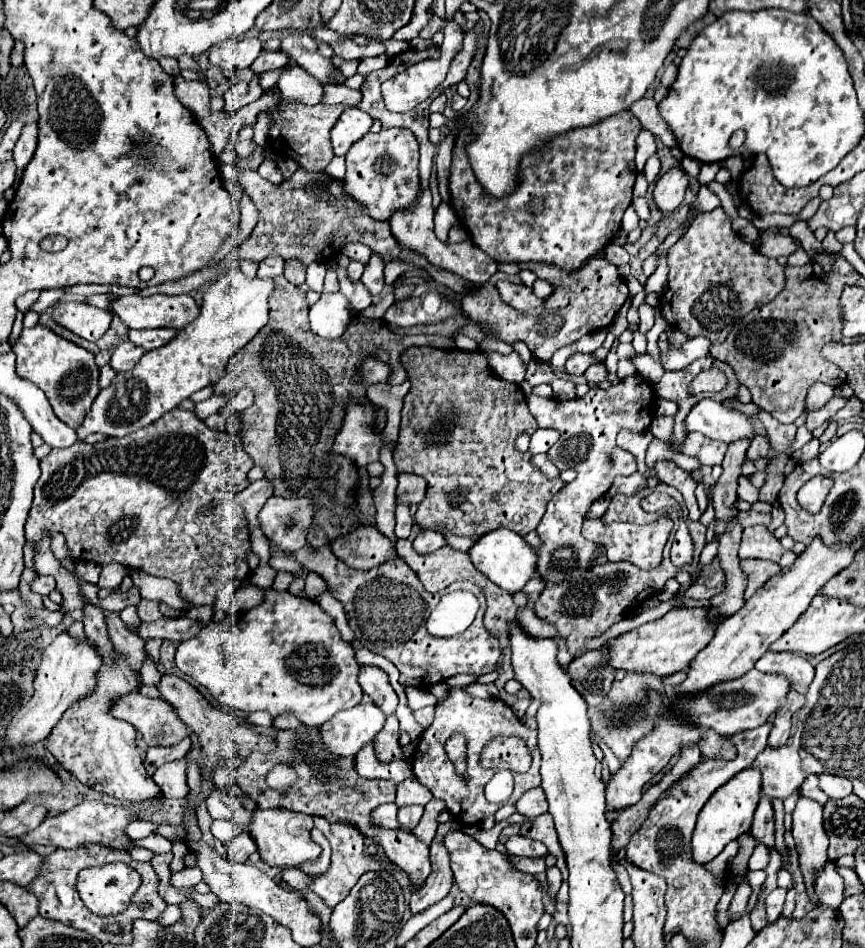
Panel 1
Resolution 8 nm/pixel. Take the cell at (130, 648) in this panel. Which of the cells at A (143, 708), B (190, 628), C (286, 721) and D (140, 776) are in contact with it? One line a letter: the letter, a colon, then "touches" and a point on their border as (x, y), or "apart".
A: apart
B: touches (139, 636)
C: apart
D: touches (126, 663)

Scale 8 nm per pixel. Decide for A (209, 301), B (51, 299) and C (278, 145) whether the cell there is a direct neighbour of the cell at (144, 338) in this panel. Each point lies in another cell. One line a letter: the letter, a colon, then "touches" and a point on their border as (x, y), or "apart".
A: touches (164, 344)
B: apart
C: apart

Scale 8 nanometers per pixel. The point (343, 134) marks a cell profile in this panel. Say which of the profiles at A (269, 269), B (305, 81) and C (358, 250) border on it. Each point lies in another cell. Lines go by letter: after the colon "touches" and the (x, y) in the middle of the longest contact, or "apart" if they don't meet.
A: apart
B: apart
C: apart

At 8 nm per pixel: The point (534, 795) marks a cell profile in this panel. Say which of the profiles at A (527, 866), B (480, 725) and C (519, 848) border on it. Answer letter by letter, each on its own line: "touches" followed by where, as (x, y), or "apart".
A: apart
B: touches (525, 792)
C: apart

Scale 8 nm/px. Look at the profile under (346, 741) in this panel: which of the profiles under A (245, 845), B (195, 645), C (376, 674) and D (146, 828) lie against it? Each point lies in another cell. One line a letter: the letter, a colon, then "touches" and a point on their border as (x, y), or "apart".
A: apart
B: touches (338, 712)
C: touches (379, 708)
D: apart

